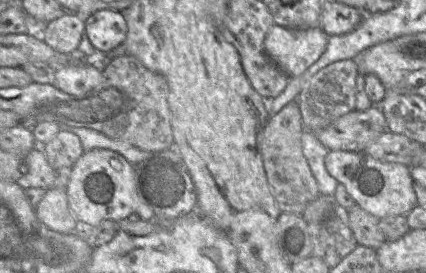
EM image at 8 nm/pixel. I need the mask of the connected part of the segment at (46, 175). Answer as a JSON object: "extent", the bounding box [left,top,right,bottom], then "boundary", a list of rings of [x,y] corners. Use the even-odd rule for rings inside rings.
{"extent":[16,146,55,189],"boundary":[[[42,146],[35,147],[27,155],[26,172],[16,182],[23,189],[52,188],[55,170],[48,163]]]}

